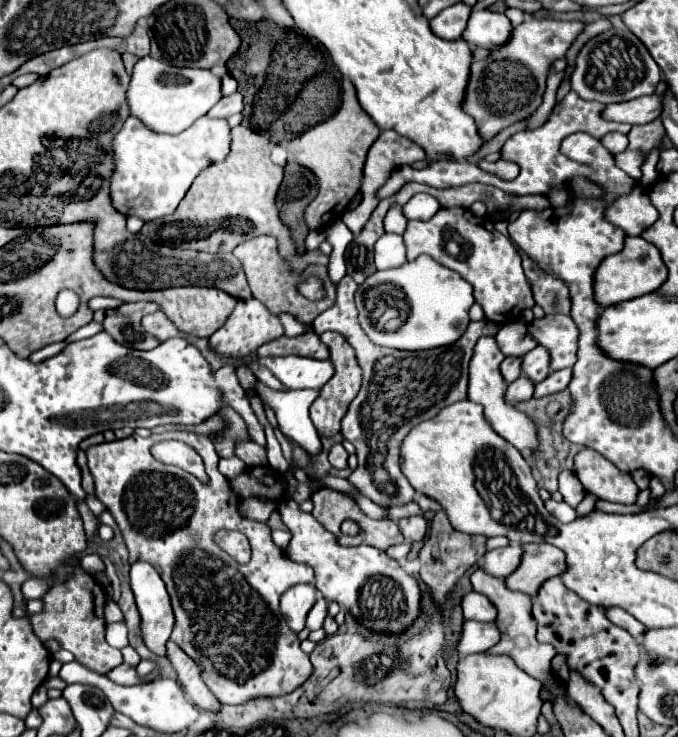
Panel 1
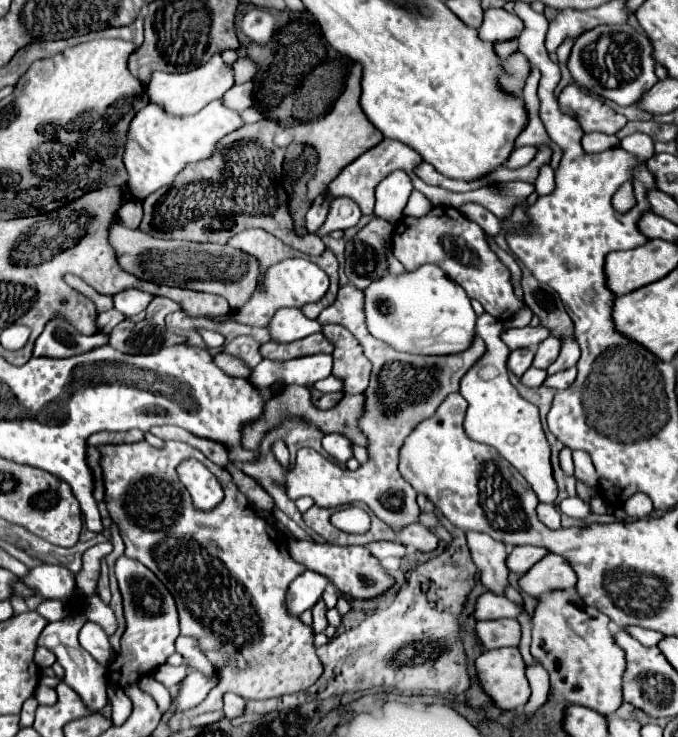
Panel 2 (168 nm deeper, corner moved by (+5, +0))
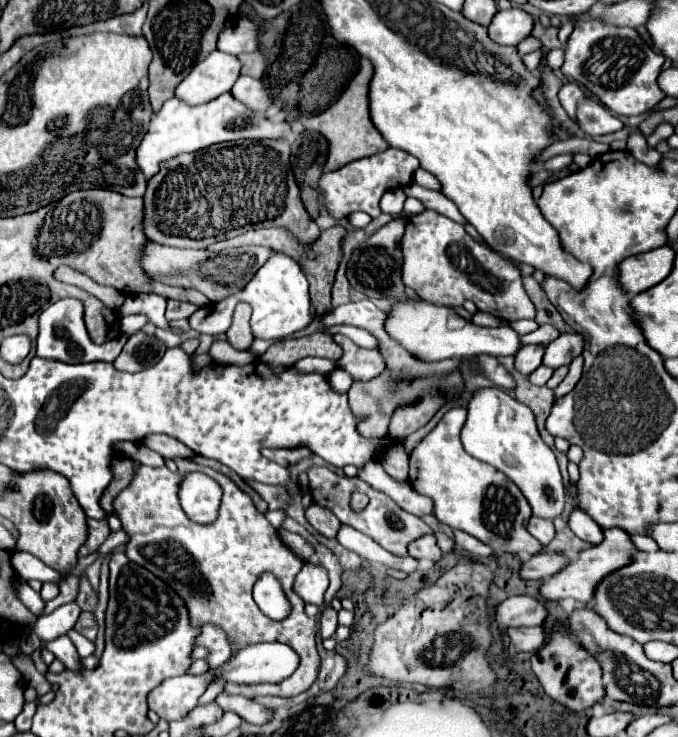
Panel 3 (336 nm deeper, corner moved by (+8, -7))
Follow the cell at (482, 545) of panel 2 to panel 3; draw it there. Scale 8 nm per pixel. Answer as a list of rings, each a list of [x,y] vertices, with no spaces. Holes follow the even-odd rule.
[[[455,530],[455,544],[459,550],[465,550],[465,552],[475,554],[475,556],[483,556],[483,558],[493,556],[493,550],[487,544],[483,544],[481,540],[477,540],[477,538],[461,532],[461,530]]]

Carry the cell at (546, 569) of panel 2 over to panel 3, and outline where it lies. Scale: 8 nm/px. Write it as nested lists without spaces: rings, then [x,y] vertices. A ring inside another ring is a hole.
[[[603,528],[603,542],[599,546],[591,546],[577,554],[577,558],[569,560],[567,566],[563,566],[557,574],[545,578],[539,586],[539,596],[543,600],[561,600],[561,598],[575,598],[579,602],[591,602],[593,588],[597,582],[607,576],[609,572],[617,570],[619,566],[625,566],[627,560],[631,560],[631,554],[635,552],[635,546],[631,544],[627,532],[619,528]]]

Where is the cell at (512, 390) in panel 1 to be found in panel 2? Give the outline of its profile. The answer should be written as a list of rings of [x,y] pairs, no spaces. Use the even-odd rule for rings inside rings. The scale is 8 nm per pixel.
[[[530,367],[530,369],[522,375],[522,383],[524,383],[526,387],[540,387],[540,385],[544,383],[544,379],[546,379],[546,371],[536,369],[536,367]]]

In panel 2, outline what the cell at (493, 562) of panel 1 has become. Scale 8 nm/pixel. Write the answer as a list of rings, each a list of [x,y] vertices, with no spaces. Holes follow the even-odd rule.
[[[522,545],[522,547],[514,547],[514,551],[510,553],[506,565],[510,571],[524,575],[526,571],[530,571],[530,567],[534,567],[534,563],[538,563],[538,559],[546,557],[546,549],[542,547],[532,547],[532,545]]]

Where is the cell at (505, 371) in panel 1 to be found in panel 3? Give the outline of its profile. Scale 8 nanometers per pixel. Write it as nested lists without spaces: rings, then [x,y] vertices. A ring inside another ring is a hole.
[[[521,346],[521,350],[515,354],[515,368],[523,374],[529,376],[535,368],[541,366],[545,346]]]

